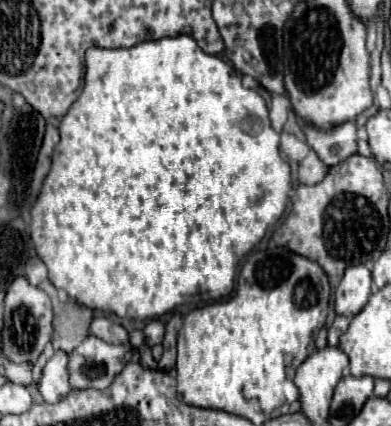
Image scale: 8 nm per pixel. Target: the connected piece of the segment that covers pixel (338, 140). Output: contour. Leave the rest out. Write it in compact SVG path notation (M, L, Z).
M350 121L330 129L318 129L310 123L304 123L304 133L310 147L326 165L338 165L356 153L356 125Z

